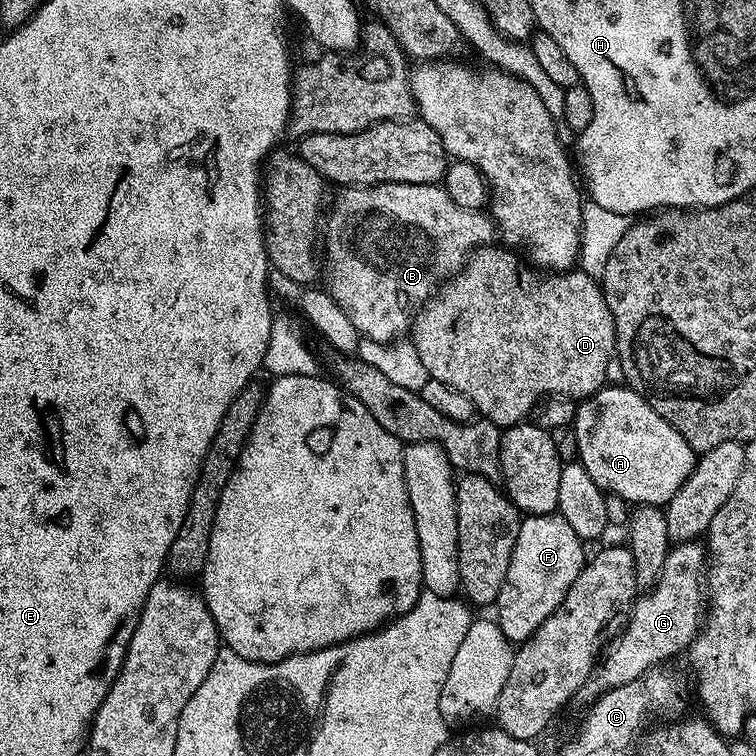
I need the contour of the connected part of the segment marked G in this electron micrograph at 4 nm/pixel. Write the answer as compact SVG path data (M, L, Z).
M685 540L669 547L666 562L662 566L662 574L650 592L643 593L633 603L632 612L628 615L628 622L618 639L607 649L602 663L595 669L594 675L585 682L582 696L592 702L601 692L608 692L611 688L626 686L626 682L634 682L657 666L663 665L671 656L687 653L702 627L706 615L706 592L702 587L702 573L706 568L706 548L703 543Z

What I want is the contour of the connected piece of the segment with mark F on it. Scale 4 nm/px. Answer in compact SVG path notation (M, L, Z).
M559 514L524 516L521 519L518 538L510 554L510 566L494 605L495 619L514 645L520 646L528 641L538 626L558 610L562 598L566 598L566 590L574 586L574 578L578 578L585 566L584 548L585 541Z

